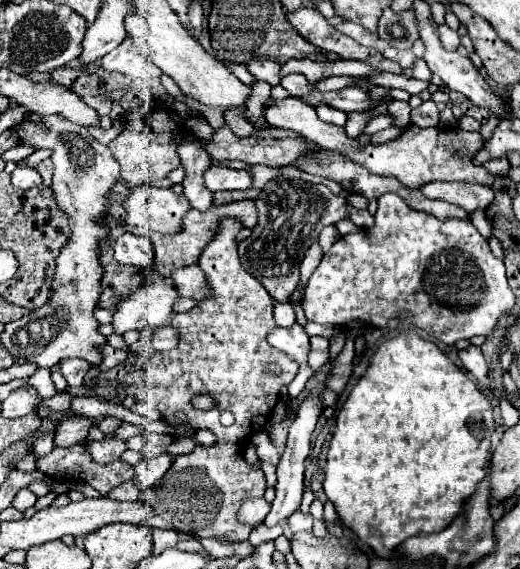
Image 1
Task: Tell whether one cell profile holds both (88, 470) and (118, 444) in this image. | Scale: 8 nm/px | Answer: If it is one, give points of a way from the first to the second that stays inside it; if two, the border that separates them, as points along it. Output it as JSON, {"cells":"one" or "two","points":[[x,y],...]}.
{"cells":"two","points":[[85,444],[85,450],[87,451],[87,454],[90,455],[90,457],[96,463],[107,465],[108,463],[113,463],[114,461],[119,460]]}

